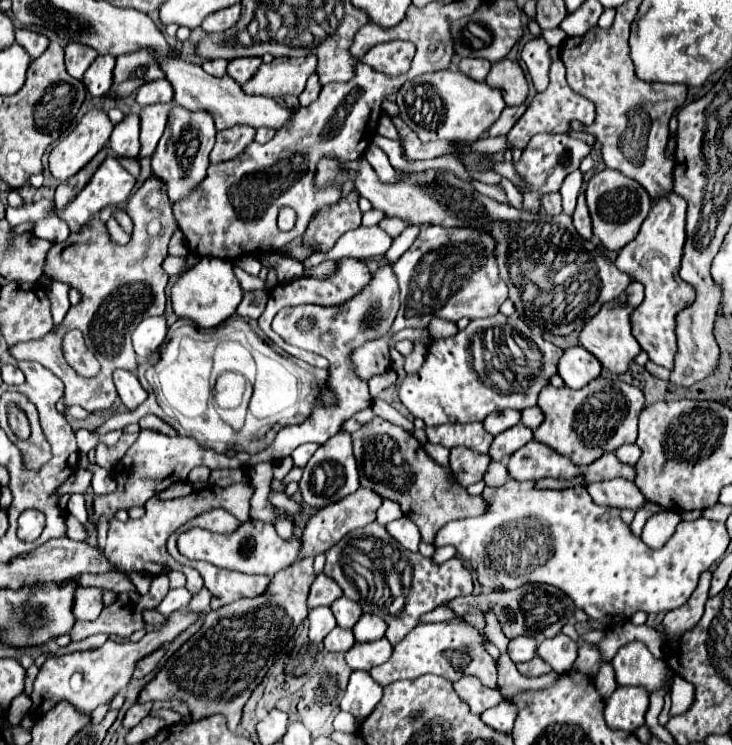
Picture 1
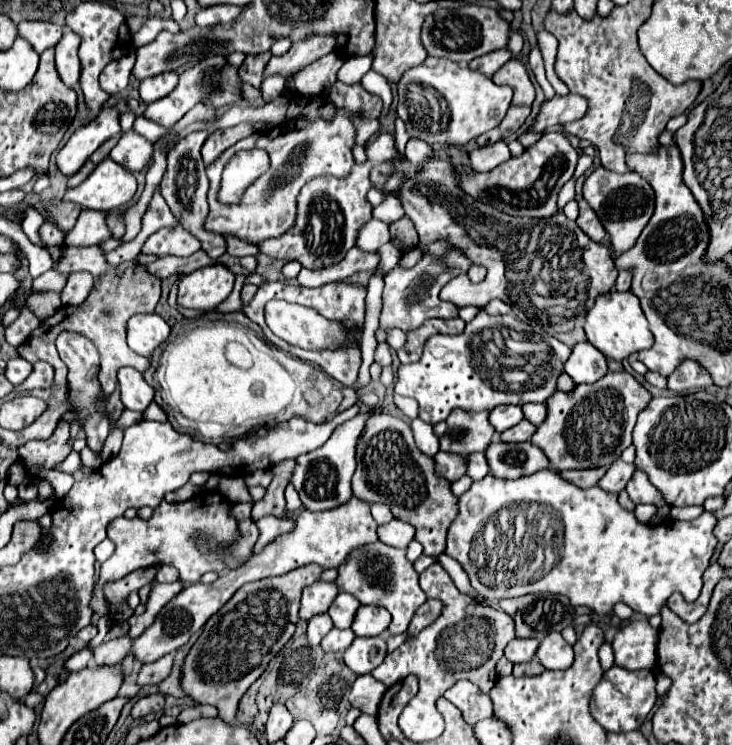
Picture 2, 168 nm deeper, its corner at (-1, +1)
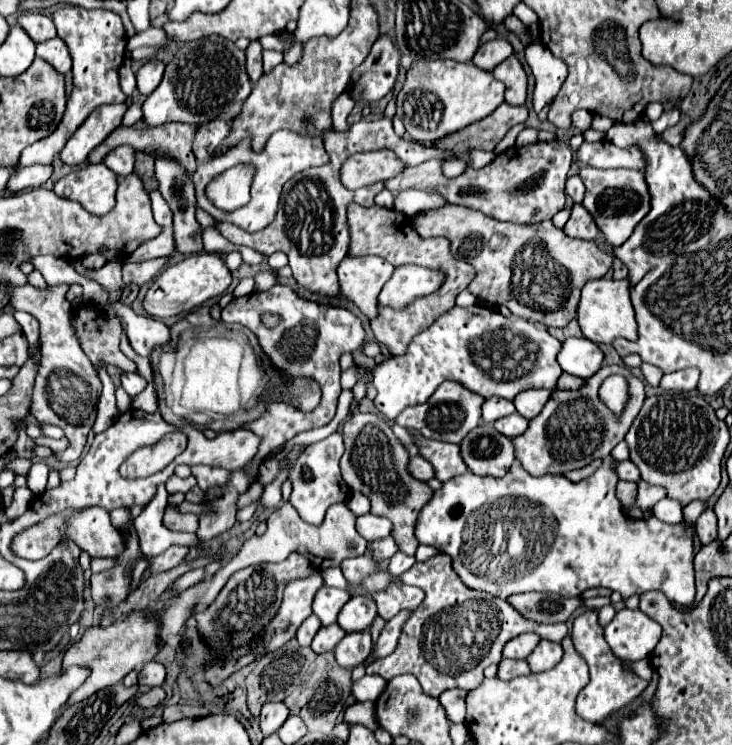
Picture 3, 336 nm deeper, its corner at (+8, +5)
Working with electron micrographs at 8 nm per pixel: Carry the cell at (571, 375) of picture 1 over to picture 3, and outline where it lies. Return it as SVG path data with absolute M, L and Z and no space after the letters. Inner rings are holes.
M586 337L580 339L566 339L562 351L558 353L558 363L564 373L578 375L578 377L592 377L604 361L602 349Z

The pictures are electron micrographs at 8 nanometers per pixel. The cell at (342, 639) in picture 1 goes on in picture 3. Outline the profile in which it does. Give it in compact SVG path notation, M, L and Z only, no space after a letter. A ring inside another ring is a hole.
M334 623L334 625L328 625L328 627L320 627L320 631L316 633L314 641L312 641L312 649L314 653L328 653L328 651L334 651L334 647L340 643L340 639L346 635L346 631Z

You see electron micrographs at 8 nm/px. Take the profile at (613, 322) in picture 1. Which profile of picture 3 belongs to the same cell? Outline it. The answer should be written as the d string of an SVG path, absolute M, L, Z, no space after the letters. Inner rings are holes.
M600 277L592 279L582 289L582 299L578 305L578 323L582 327L584 337L588 337L594 343L612 343L616 337L624 337L634 341L638 337L636 331L636 315L630 301L630 279L612 279L612 277Z

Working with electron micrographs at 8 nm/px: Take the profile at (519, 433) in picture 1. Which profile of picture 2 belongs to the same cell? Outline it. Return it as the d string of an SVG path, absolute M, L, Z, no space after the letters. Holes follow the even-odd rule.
M523 419L523 421L517 423L515 427L503 431L503 433L501 433L501 441L503 441L503 443L521 443L521 441L529 441L529 439L533 437L535 429L537 429L537 427L535 427L533 423L529 423L527 419Z

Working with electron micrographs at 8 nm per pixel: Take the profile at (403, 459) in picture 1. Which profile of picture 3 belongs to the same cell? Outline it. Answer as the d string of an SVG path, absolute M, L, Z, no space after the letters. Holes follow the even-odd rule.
M354 413L344 421L342 427L346 451L340 459L342 477L352 491L360 491L368 495L372 503L372 513L386 517L392 521L392 537L398 549L406 555L414 555L418 541L414 537L414 525L420 509L430 501L432 489L418 479L408 475L408 451L392 433L392 427L380 419L380 415L372 413Z

